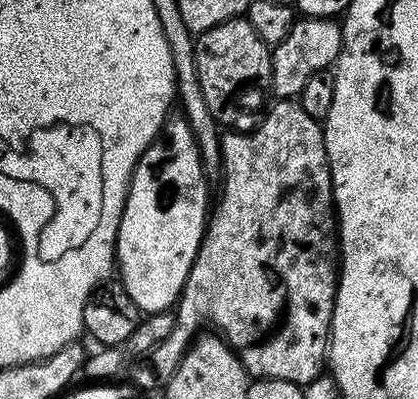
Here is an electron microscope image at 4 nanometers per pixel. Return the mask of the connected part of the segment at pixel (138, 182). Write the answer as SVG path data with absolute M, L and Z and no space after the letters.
M185 117L174 118L164 125L162 136L156 138L149 148L145 148L137 160L119 221L119 234L115 237L118 277L143 312L167 312L178 303L179 293L183 291L189 268L197 256L199 245L203 243L203 232L209 221L209 179L203 171L195 137Z

